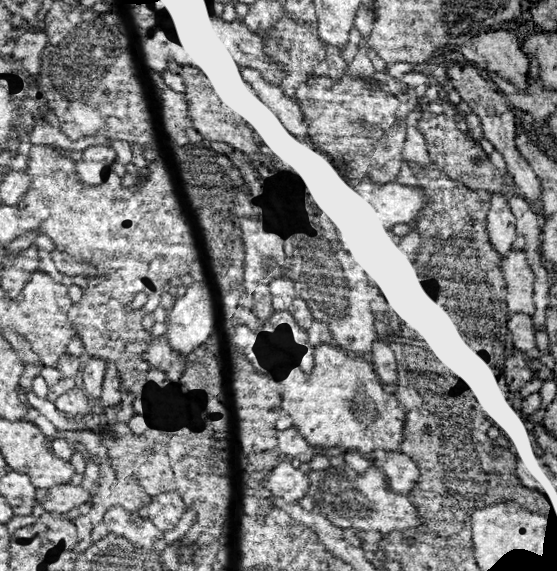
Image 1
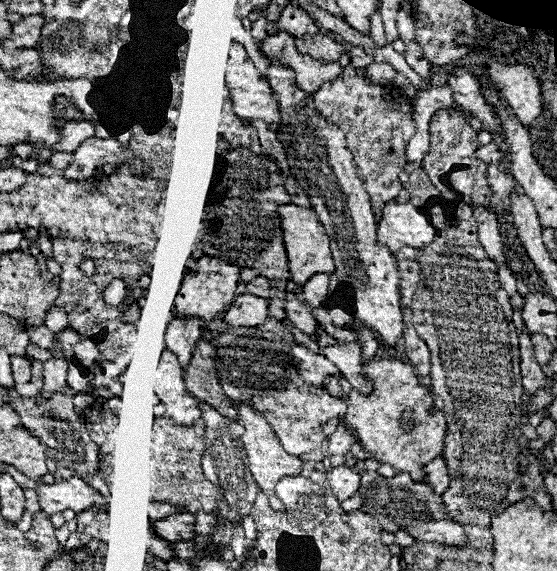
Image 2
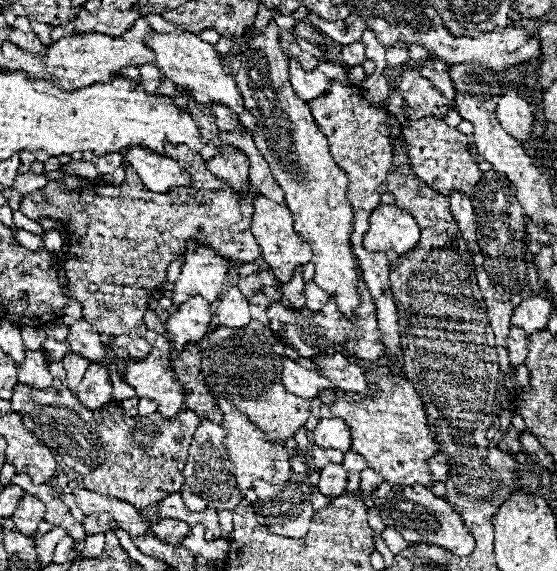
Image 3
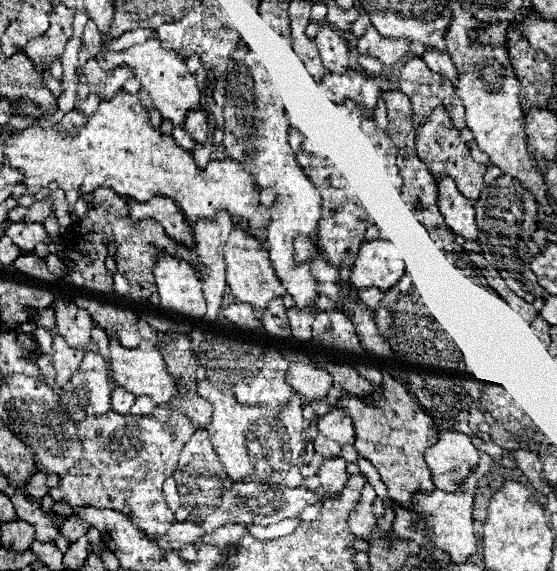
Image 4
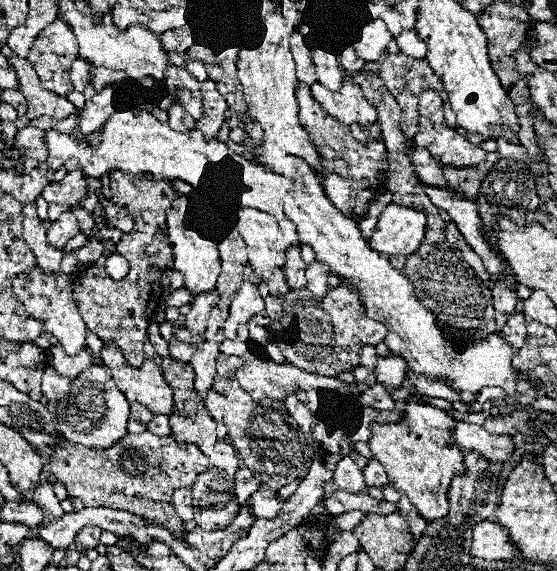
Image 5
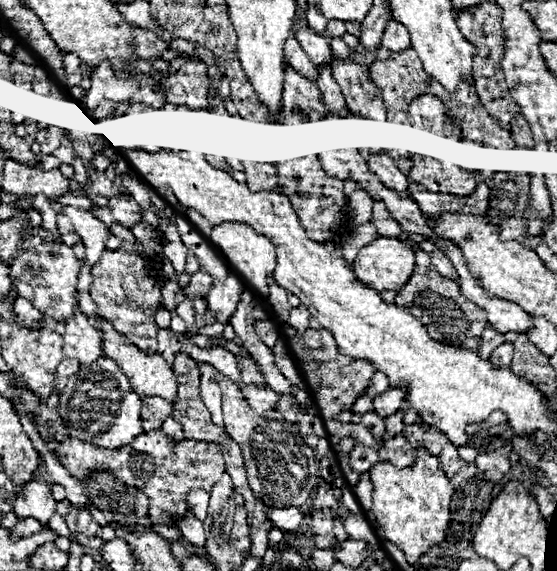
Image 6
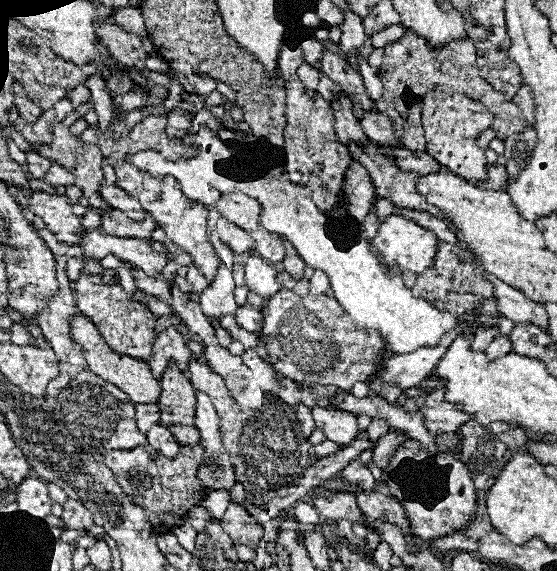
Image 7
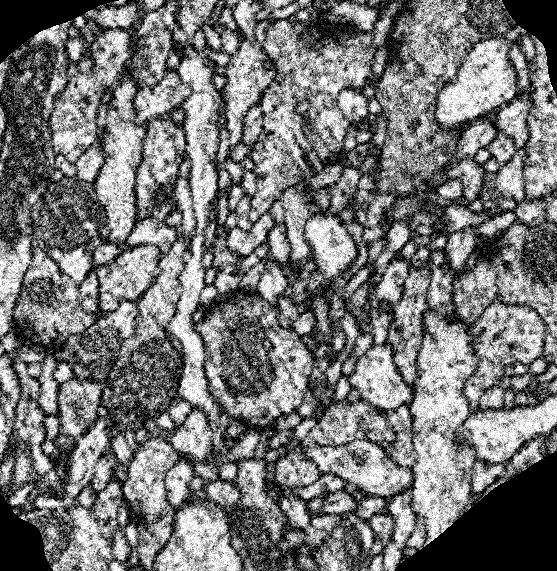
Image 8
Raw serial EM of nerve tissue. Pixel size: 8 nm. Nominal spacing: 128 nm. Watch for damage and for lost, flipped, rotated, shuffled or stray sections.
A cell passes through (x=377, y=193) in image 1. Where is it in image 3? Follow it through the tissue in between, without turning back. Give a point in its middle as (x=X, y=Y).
(x=391, y=229)

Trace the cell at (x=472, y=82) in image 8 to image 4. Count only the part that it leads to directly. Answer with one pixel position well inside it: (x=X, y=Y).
(x=254, y=109)

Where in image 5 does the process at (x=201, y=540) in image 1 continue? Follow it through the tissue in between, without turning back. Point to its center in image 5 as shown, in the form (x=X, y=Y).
(x=140, y=475)

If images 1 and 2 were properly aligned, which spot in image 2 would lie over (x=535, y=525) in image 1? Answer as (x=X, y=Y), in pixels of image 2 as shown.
(x=545, y=530)

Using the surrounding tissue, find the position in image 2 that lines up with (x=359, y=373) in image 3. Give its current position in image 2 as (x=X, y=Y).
(x=384, y=376)

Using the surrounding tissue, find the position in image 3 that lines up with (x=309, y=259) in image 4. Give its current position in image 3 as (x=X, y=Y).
(x=326, y=227)

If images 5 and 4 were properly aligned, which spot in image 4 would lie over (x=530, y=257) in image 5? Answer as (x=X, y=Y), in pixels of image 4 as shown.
(x=541, y=268)

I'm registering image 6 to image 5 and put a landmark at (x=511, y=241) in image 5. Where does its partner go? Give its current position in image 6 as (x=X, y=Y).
(x=503, y=265)

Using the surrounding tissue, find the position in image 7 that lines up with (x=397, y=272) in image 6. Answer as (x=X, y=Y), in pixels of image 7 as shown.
(x=409, y=244)

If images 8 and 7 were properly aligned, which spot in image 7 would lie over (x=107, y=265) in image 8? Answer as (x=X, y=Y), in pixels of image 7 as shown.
(x=156, y=416)

